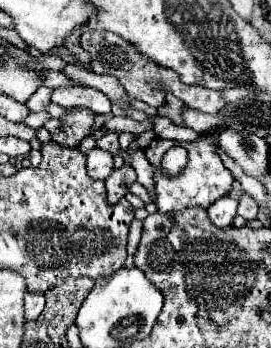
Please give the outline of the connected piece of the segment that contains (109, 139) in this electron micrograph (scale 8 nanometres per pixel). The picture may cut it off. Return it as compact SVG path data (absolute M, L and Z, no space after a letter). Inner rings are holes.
M107 132L105 136L101 136L97 140L97 146L111 152L111 154L119 154L121 148L119 148L119 134L117 132Z

